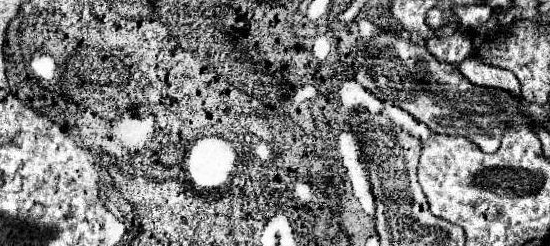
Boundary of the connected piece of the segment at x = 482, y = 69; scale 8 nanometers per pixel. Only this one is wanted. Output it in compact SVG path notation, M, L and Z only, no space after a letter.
M468 56L458 68L472 84L506 88L506 90L512 90L512 92L520 94L520 82L510 70L484 64L484 62L480 62L478 56Z

